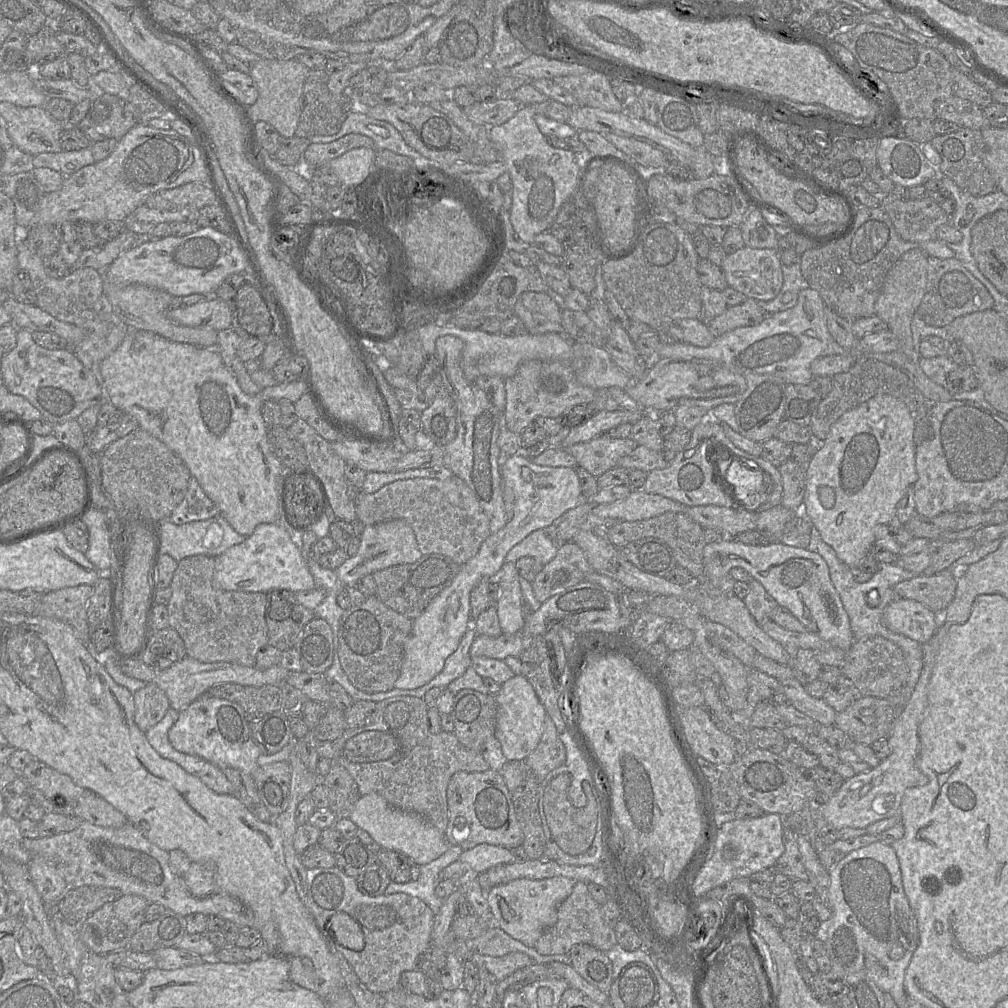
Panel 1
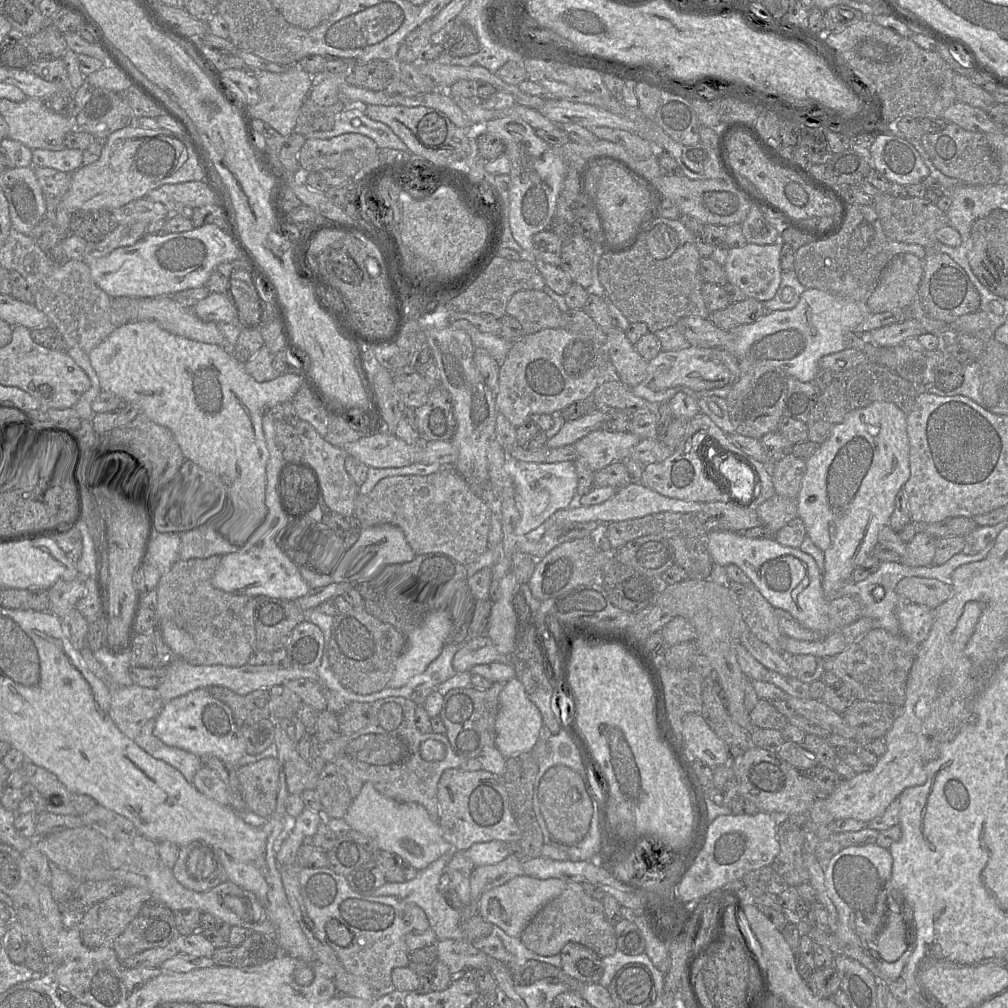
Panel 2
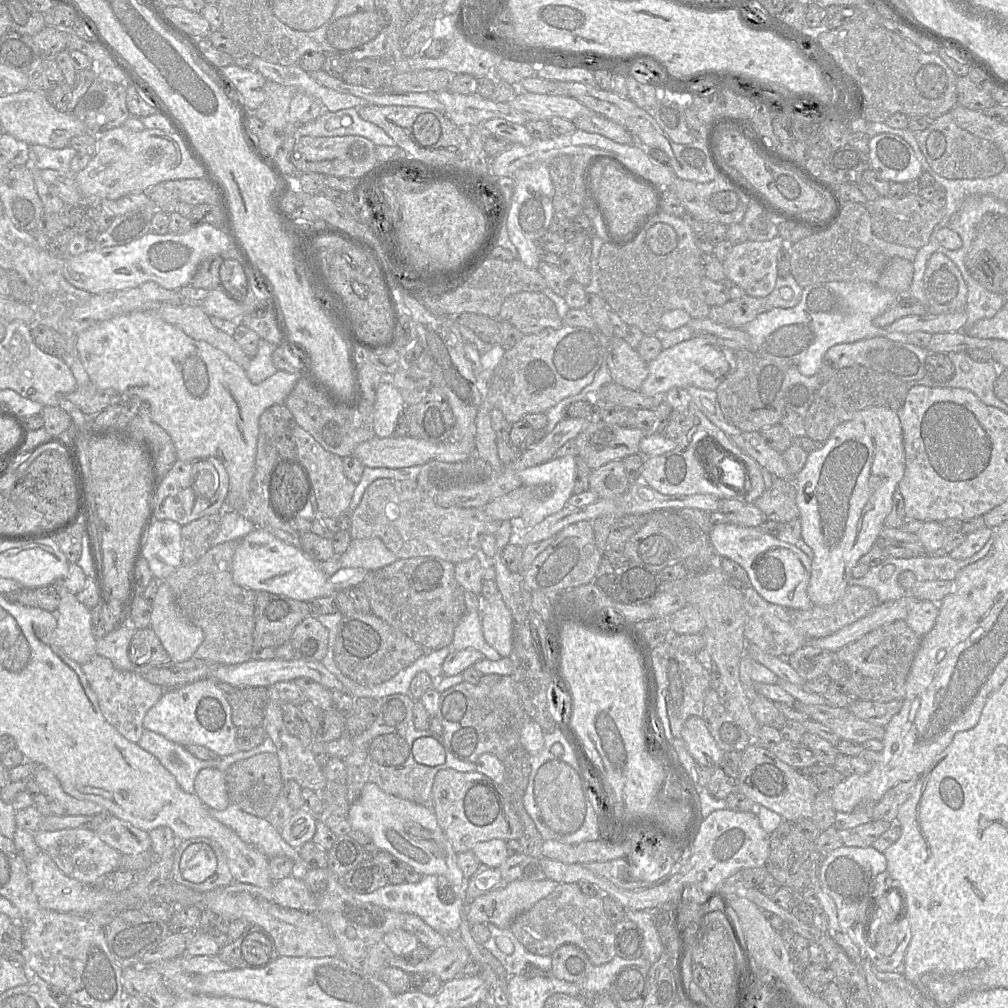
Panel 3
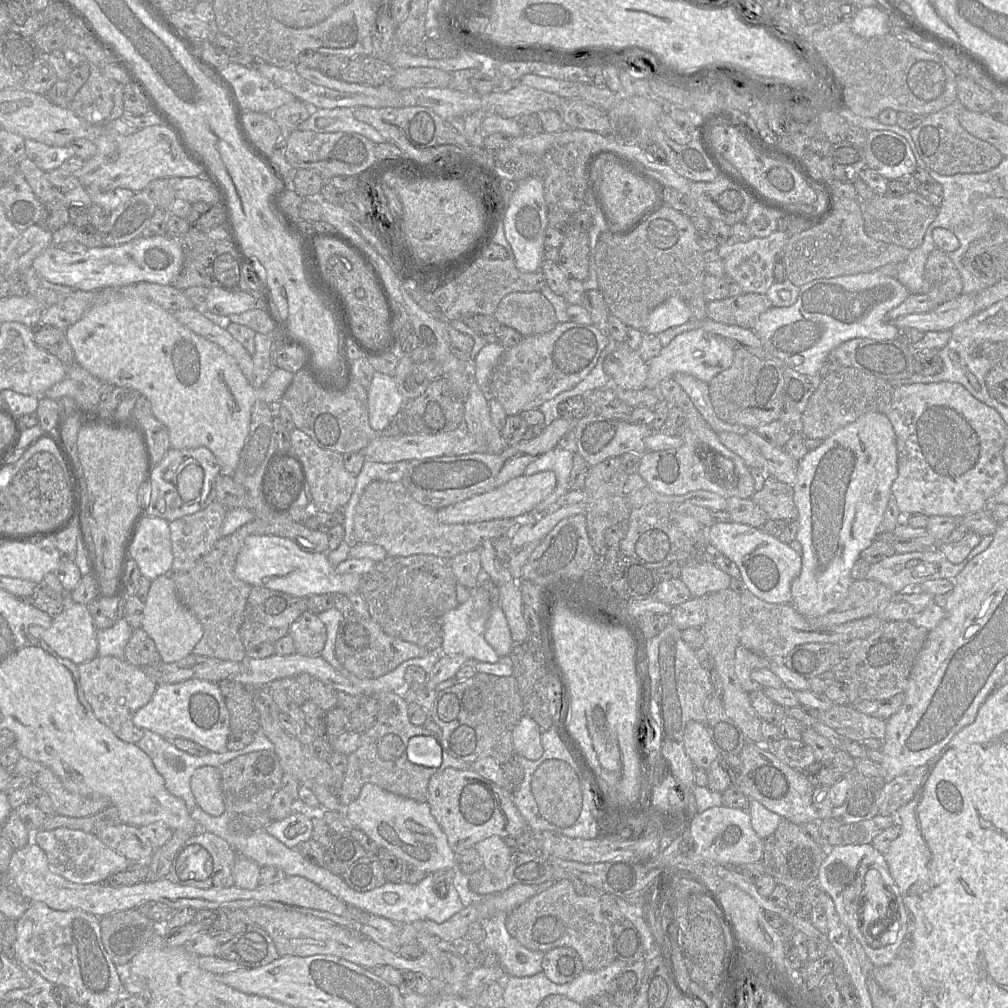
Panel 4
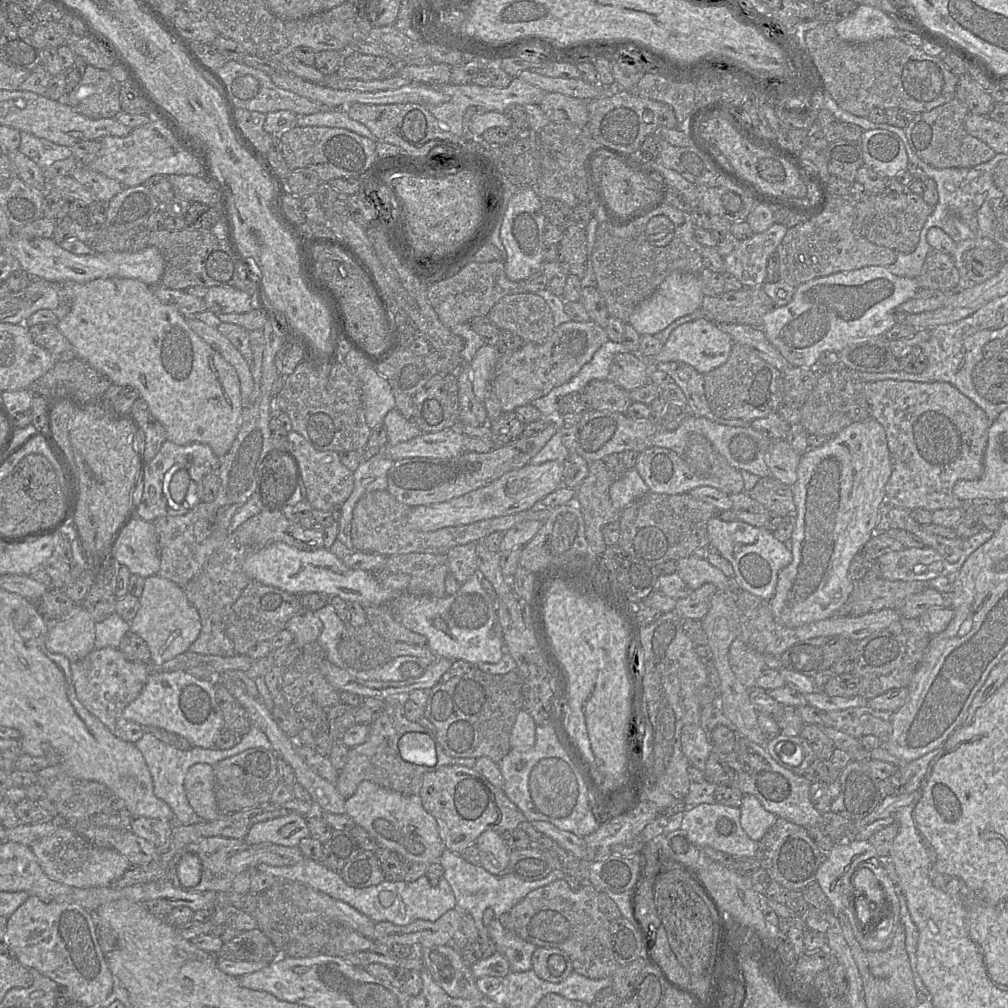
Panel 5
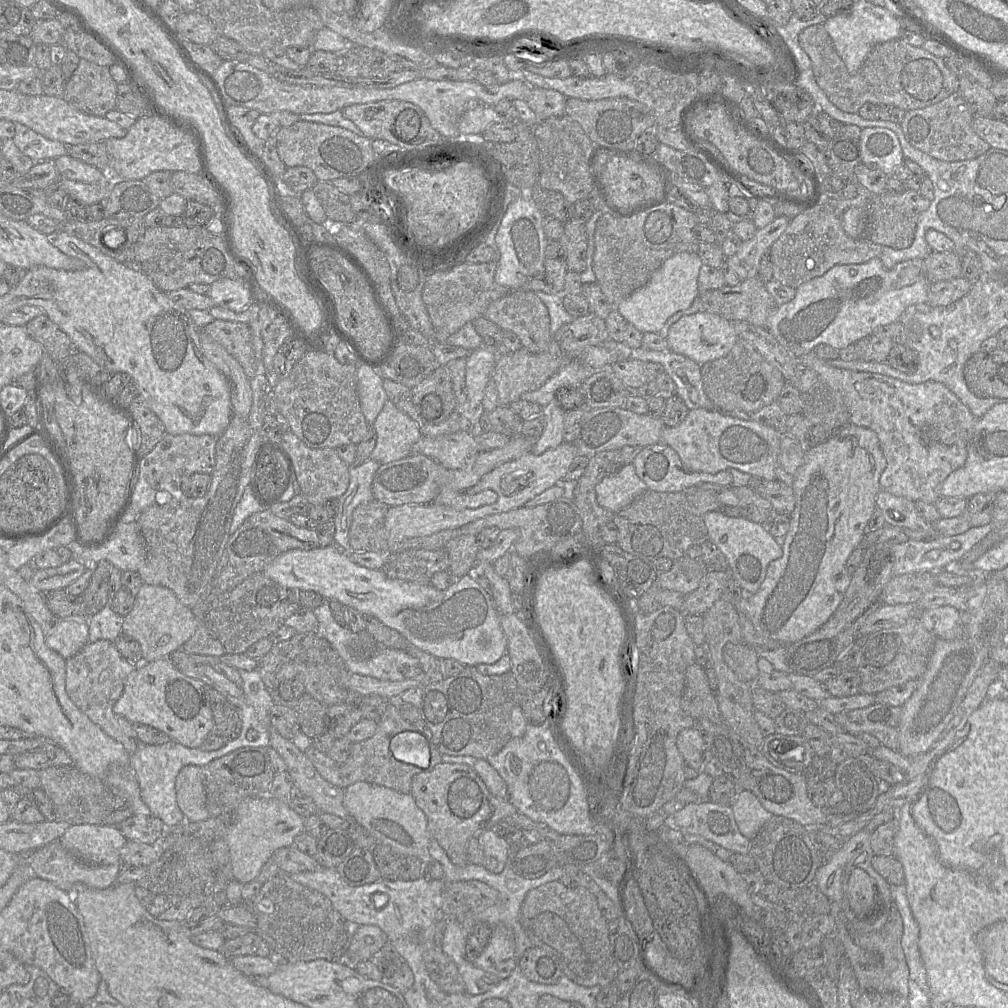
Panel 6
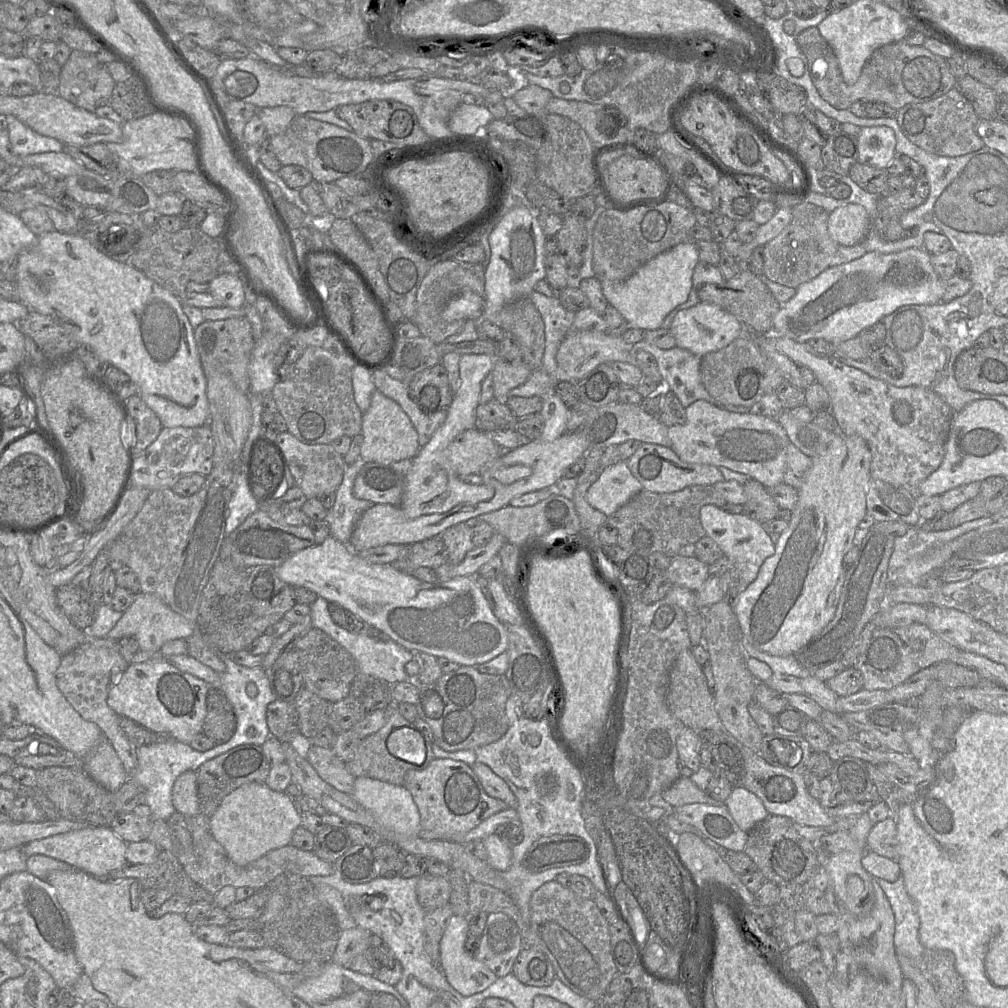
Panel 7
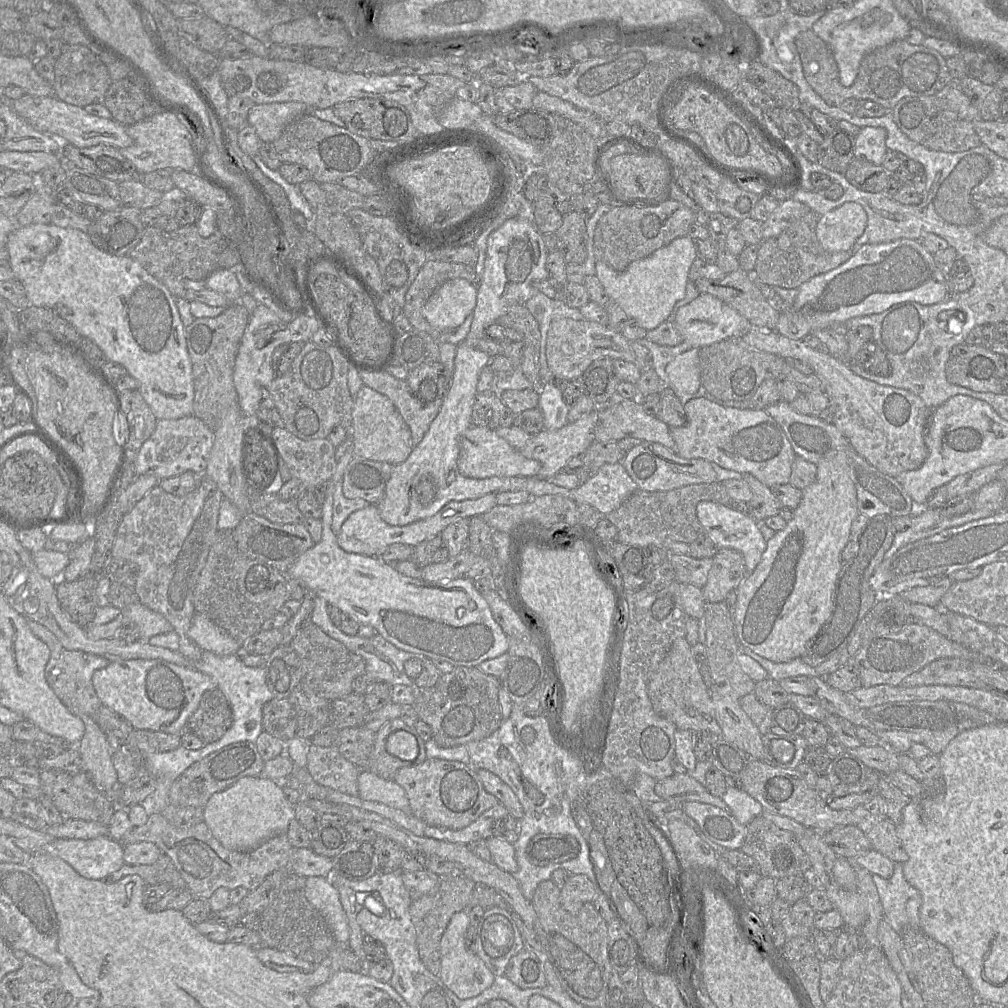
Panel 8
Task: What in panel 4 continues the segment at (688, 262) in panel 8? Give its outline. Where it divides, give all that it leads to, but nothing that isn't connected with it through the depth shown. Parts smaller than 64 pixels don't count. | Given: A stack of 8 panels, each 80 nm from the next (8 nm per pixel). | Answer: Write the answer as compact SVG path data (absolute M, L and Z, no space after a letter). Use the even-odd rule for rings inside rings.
M672 296L651 311L643 332L656 335L690 319L692 319L690 307L681 297Z

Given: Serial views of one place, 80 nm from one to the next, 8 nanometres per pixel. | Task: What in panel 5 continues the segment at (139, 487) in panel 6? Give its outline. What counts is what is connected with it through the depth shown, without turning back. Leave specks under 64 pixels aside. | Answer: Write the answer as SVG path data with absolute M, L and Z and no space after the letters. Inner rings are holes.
M166 440L156 456L144 465L143 494L136 510L136 516L145 521L153 522L164 516L186 514L202 502L198 495L198 486L204 476L218 471L220 460L221 458L217 457L213 450L206 444L192 443L177 445ZM180 469L184 469L189 473L191 481L184 501L178 504L171 498L169 485L174 474Z

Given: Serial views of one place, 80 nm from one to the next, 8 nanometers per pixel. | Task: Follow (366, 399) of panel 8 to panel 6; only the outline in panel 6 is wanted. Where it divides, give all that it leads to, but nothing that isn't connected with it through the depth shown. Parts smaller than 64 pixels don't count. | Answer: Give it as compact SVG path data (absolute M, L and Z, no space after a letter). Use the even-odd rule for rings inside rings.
M387 400L371 428L376 433L376 445L370 459L380 464L393 462L412 454L412 447L422 437L417 423Z

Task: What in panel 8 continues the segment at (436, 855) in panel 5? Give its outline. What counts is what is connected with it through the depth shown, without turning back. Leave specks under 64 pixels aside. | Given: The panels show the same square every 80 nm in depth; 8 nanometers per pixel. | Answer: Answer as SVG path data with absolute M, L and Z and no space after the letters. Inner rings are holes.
M361 771L358 777L358 797L410 811L405 790L394 780L381 778L371 772Z

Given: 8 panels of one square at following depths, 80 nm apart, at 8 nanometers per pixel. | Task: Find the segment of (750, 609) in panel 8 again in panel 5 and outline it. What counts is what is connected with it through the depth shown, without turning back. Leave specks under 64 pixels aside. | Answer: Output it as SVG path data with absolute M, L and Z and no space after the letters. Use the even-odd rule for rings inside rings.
M872 417L850 424L821 446L809 448L802 454L797 469L797 480L792 485L792 493L796 506L795 527L790 539L792 541L792 560L789 565L780 571L775 593L769 600L772 614L778 623L786 627L795 628L811 622L825 620L837 614L838 610L847 601L854 587L854 581L850 579L848 574L850 563L853 557L861 551L862 547L870 540L873 534L876 533L875 527L879 520L879 510L882 503L886 501L885 486L891 476L891 472L891 457L885 429Z

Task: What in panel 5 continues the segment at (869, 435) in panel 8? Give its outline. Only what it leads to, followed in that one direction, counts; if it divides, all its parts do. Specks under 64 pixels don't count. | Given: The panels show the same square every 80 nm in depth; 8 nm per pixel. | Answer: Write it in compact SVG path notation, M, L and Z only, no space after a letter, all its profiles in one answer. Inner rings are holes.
M893 379L871 382L866 381L864 383L864 393L870 406L870 417L878 421L885 429L890 451L892 472L885 486L886 501L891 503L894 507L901 507L907 510L923 508L933 512L938 509L964 508L968 503L965 503L954 495L953 487L959 480L976 480L981 477L984 470L984 454L988 441L988 431L993 421L990 421L986 413L973 401L947 382L923 383Z

